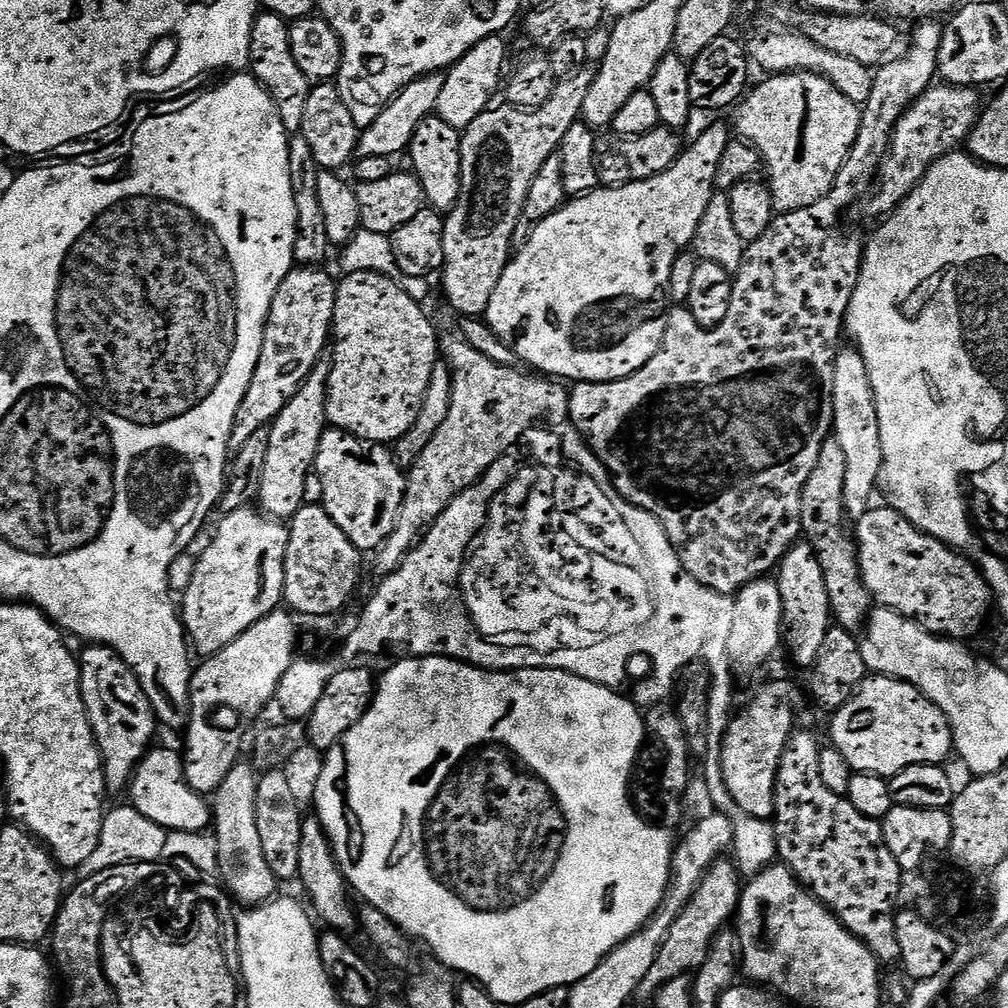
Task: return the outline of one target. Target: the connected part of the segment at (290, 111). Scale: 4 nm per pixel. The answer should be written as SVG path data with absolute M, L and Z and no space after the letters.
M261 11L257 15L254 26L250 30L250 50L248 51L248 64L250 74L268 91L268 94L285 129L299 129L302 114L306 108L306 98L310 91L310 81L302 70L294 63L294 54L290 54L289 21L272 12Z

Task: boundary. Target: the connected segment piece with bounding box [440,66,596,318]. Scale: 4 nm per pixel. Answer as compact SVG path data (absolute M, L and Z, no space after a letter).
M588 66L581 67L575 74L577 76L572 76L569 80L561 79L555 85L549 100L540 108L529 111L513 106L492 106L487 112L474 118L470 127L463 129L460 138L460 191L456 193L452 209L444 216L441 244L444 273L440 276L449 306L460 312L461 317L480 318L487 313L490 294L494 294L494 286L498 286L498 278L502 278L513 251L512 240L516 236L520 217L524 214L532 180L538 174L539 168L559 149L566 130L570 130L570 126L581 119L582 102L586 102L586 94L596 74Z

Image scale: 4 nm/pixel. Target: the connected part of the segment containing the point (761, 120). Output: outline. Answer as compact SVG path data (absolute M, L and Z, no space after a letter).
M785 72L764 79L768 80L762 81L756 89L753 87L735 105L736 128L740 131L737 133L739 139L751 142L760 152L766 169L766 183L772 190L777 213L793 212L818 202L835 184L842 162L850 154L860 129L861 105L850 102L838 86L813 72Z

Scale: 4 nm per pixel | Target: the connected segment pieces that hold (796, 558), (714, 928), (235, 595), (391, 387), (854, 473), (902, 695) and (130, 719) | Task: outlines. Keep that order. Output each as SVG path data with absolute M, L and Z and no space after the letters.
M797 542L789 548L784 559L778 565L774 576L780 588L782 598L782 644L788 647L788 656L804 670L811 669L818 658L818 650L826 639L828 629L833 627L832 607L830 598L826 594L826 578L811 544Z
M721 858L708 867L684 909L674 918L646 978L642 978L638 989L641 997L654 995L659 988L667 984L669 987L678 977L695 973L704 965L716 937L729 927L735 917L741 891L742 877L731 859Z
M235 508L223 517L224 521L217 526L216 533L212 536L212 544L205 546L204 553L199 553L194 578L190 578L190 586L182 594L184 630L195 651L197 648L201 652L201 657L207 658L230 646L230 642L250 630L254 622L277 611L284 599L284 559L288 545L288 529L281 521L269 518L263 511L253 508Z
M350 272L339 281L336 290L336 301L334 302L334 314L330 325L330 353L332 352L332 368L327 369L328 374L328 397L326 398L326 420L333 428L339 428L342 432L348 432L357 436L360 440L368 440L372 444L391 445L393 442L403 438L410 430L416 418L416 412L423 403L430 385L433 383L432 372L438 367L438 331L428 321L428 316L423 312L421 301L410 298L406 290L402 290L390 278L386 278L377 272Z
M844 346L836 354L834 362L834 394L832 395L832 432L842 446L846 458L846 482L844 483L844 511L849 517L866 514L873 503L872 495L882 480L884 459L880 449L878 410L872 383L866 370L866 362L855 347Z
M869 675L860 684L859 690L841 708L835 709L832 720L831 747L838 749L842 758L852 767L853 773L869 772L875 776L891 778L902 770L919 764L945 763L944 759L954 752L952 727L942 714L942 710L930 698L926 698L918 689L906 680L896 680L892 676Z
M103 646L85 648L88 649L78 656L80 693L96 745L104 759L104 786L109 793L120 792L123 788L125 791L131 785L136 767L150 751L158 721L138 678L119 654Z

